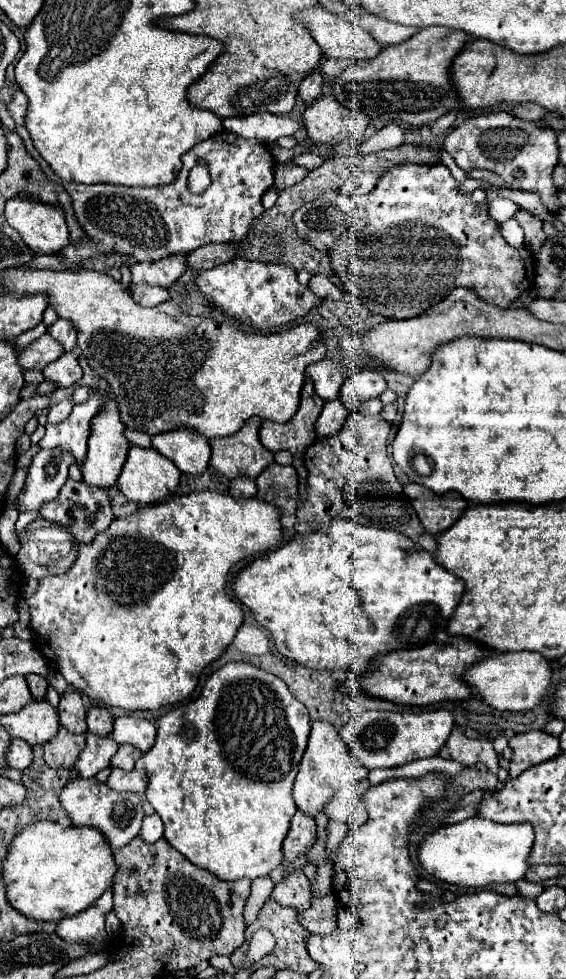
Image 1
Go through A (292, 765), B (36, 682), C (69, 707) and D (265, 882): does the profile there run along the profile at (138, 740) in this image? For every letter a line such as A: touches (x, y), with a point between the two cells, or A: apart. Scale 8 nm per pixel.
A: touches (155, 738)
B: apart
C: apart
D: apart

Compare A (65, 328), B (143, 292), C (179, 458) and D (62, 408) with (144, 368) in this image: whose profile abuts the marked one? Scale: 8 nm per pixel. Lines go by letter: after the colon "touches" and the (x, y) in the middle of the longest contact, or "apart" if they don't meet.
A: touches (74, 327)
B: touches (145, 305)
C: touches (183, 427)
D: apart

